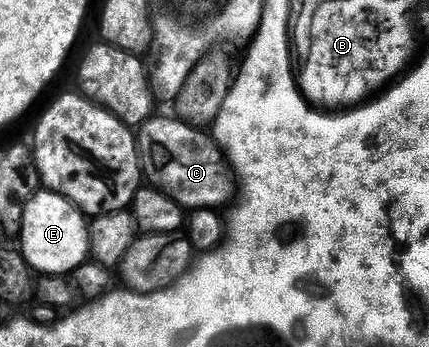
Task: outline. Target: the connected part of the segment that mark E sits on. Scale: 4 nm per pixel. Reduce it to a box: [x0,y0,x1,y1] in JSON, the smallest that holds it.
[17,189,89,277]

